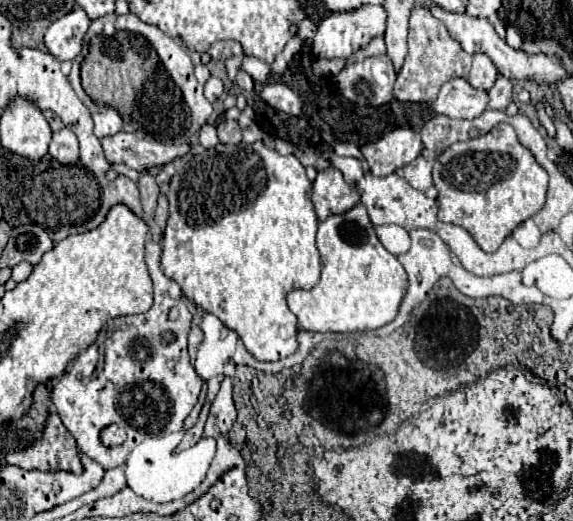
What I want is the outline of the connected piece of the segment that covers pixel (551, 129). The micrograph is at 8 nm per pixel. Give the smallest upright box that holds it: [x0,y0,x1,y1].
[535,103,556,138]

